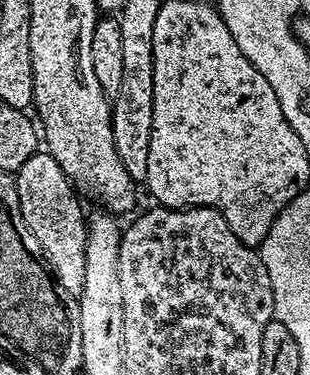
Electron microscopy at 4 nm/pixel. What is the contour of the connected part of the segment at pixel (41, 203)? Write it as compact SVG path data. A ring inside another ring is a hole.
M39 151L33 153L20 167L16 174L20 211L24 215L24 223L28 223L28 231L36 235L36 243L46 256L54 278L68 291L68 295L78 297L84 287L84 255L86 254L87 214L82 214L79 194L69 177L64 175L60 163L51 153Z

